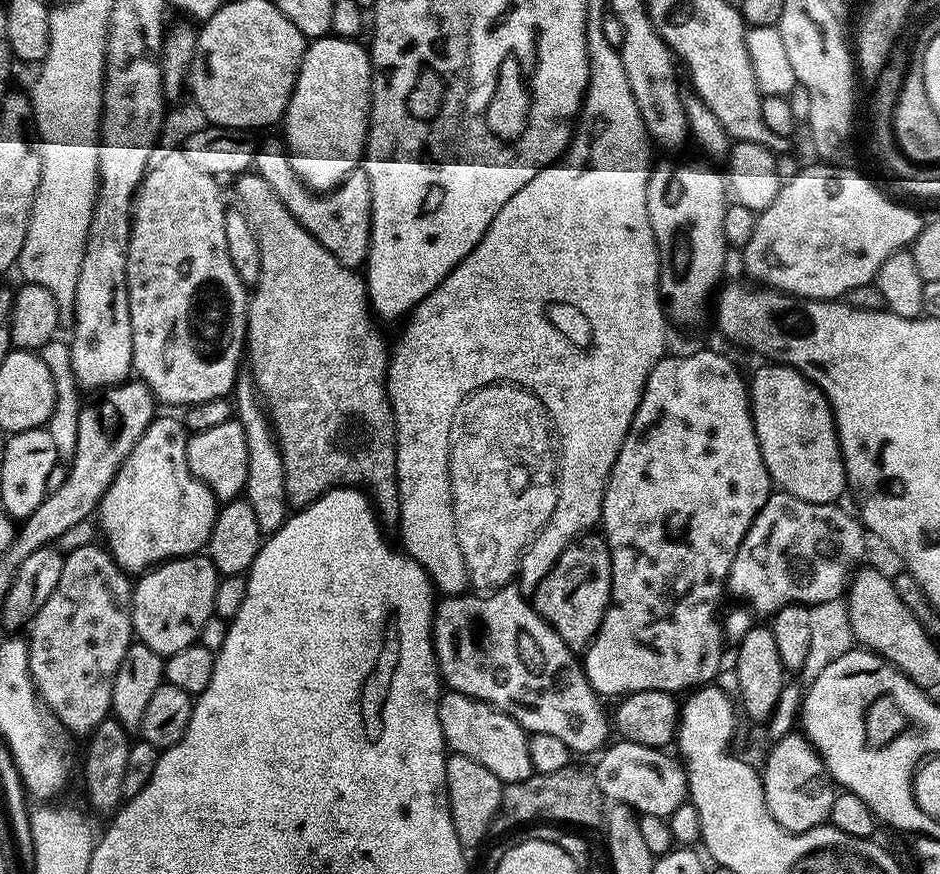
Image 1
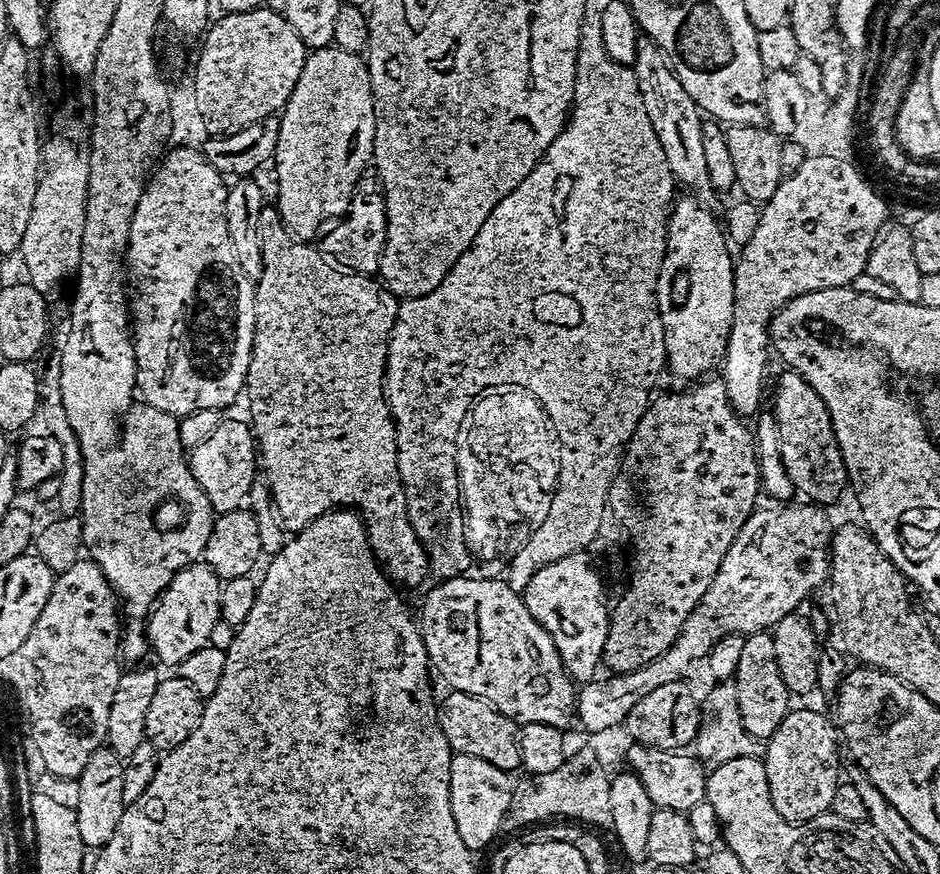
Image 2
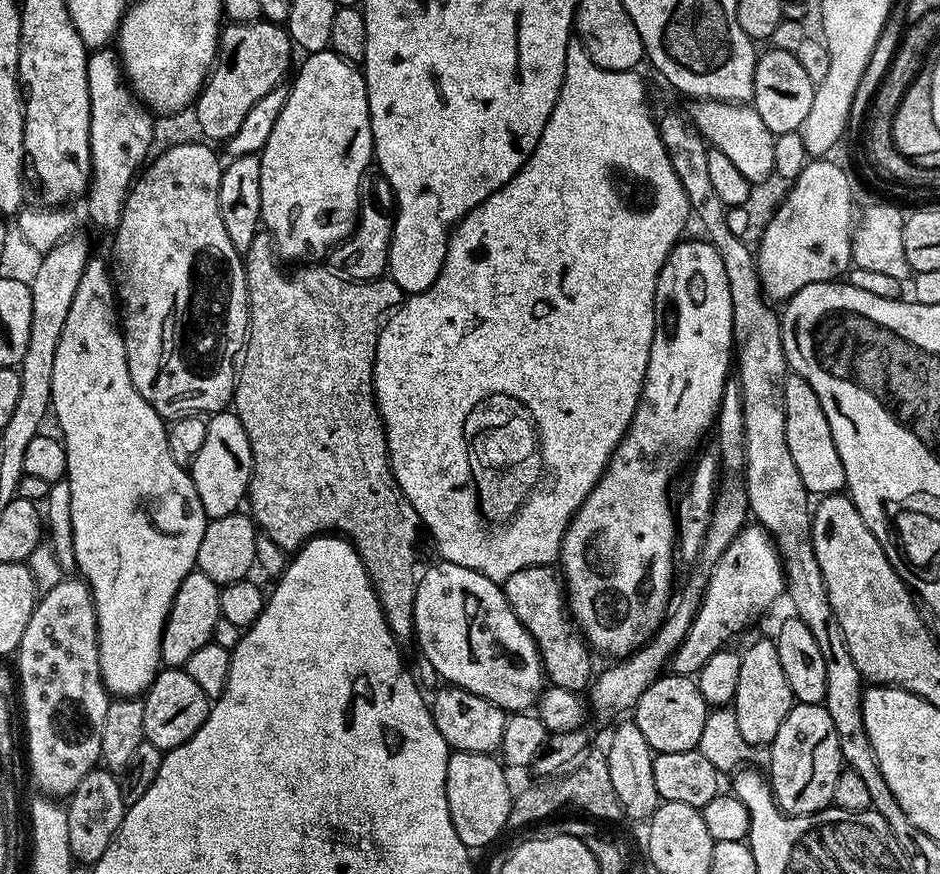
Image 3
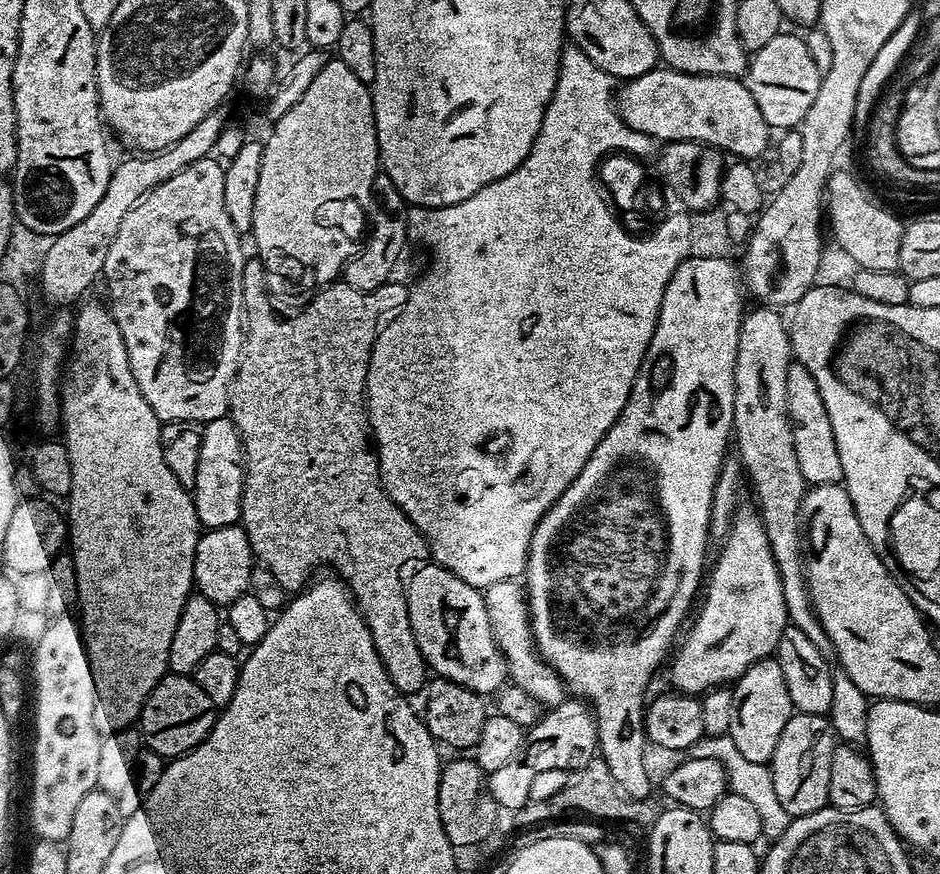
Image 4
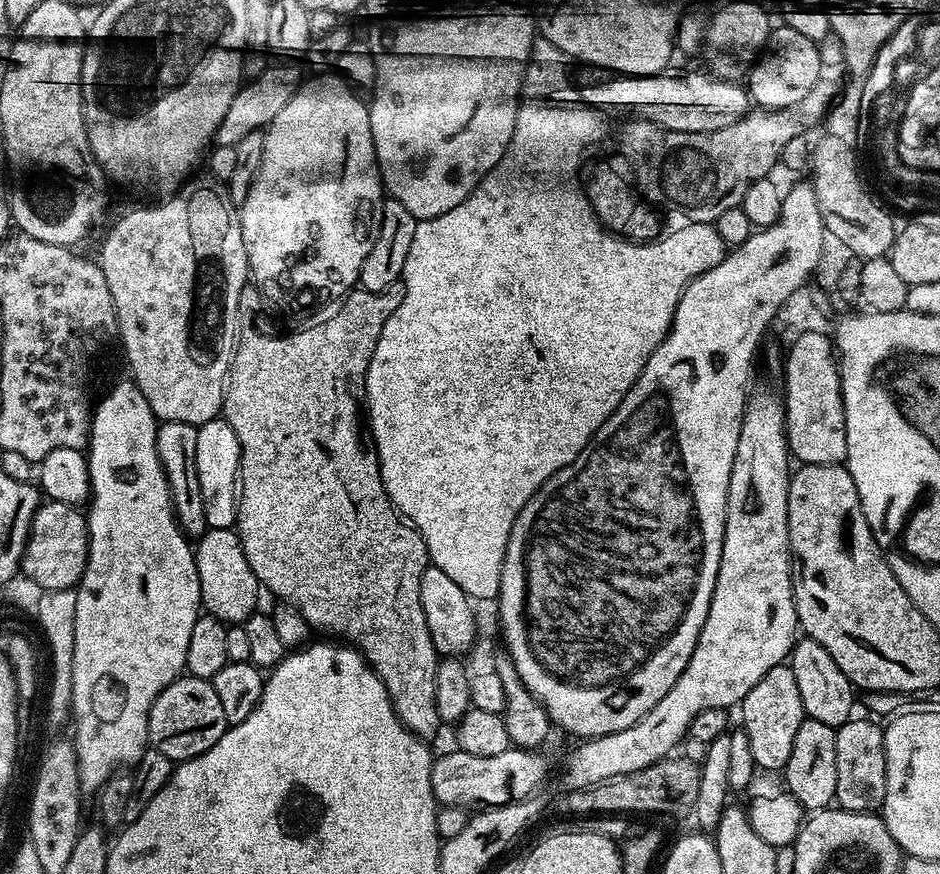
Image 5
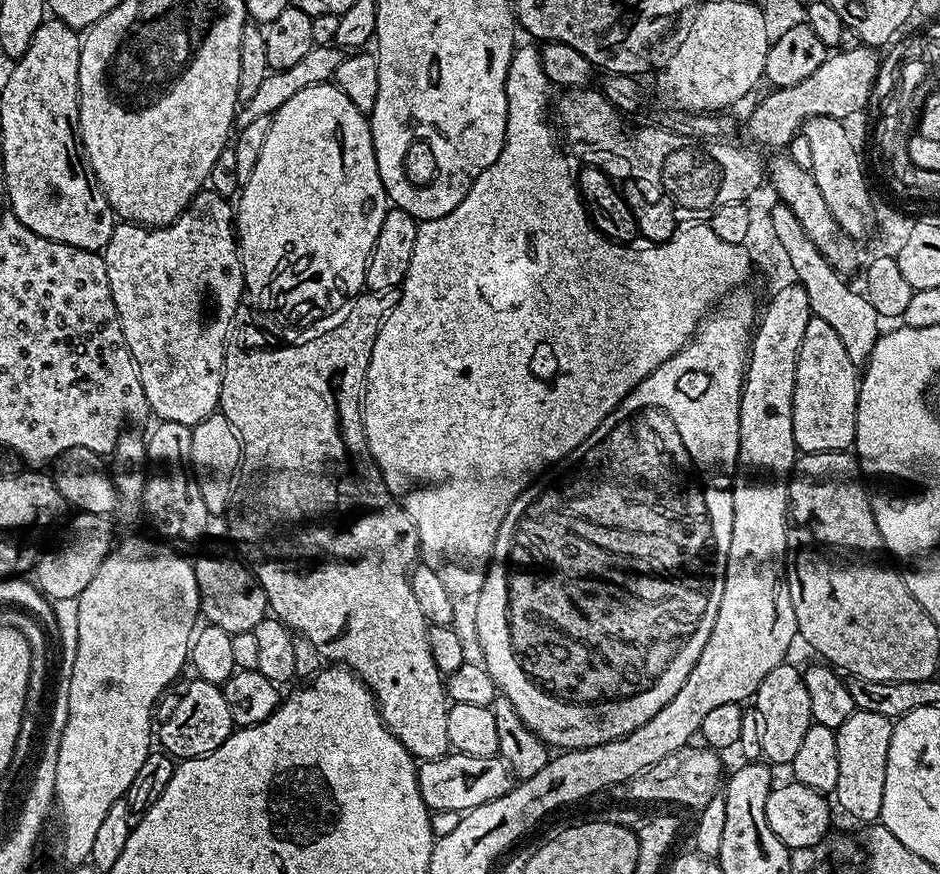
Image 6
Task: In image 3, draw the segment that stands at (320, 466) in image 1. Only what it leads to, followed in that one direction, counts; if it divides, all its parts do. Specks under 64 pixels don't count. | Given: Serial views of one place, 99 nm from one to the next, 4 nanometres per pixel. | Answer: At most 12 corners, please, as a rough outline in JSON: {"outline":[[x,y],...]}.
{"outline":[[246,253],[250,515],[352,541],[413,635],[420,515],[372,371],[406,294]]}

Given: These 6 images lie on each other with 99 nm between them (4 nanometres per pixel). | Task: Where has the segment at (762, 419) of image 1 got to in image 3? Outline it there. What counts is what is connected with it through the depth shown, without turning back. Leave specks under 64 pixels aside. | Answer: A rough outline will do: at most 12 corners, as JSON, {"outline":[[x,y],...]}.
{"outline":[[784,383],[786,444],[816,498],[843,493],[846,474],[814,390]]}

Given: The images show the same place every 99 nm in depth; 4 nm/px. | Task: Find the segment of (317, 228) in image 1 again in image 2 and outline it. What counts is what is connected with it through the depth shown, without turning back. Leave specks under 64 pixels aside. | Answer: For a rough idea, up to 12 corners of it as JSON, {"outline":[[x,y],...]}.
{"outline":[[368,170],[319,237],[333,264],[375,277],[386,246],[384,184]]}

